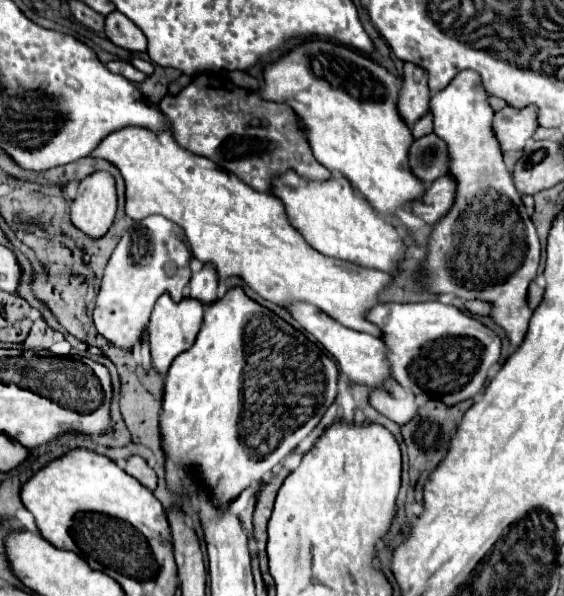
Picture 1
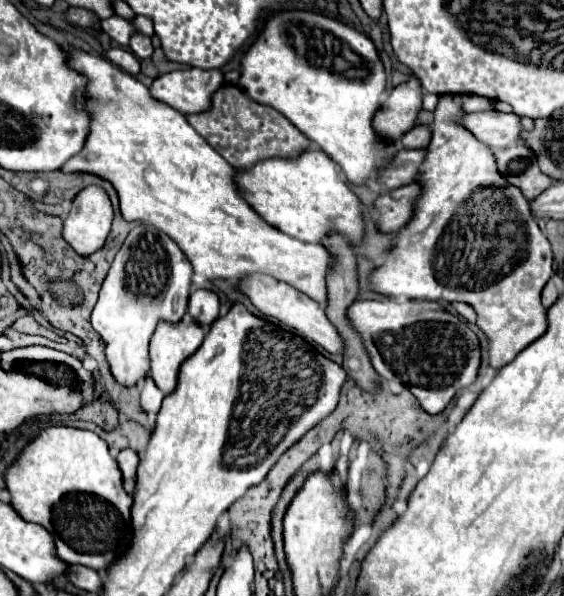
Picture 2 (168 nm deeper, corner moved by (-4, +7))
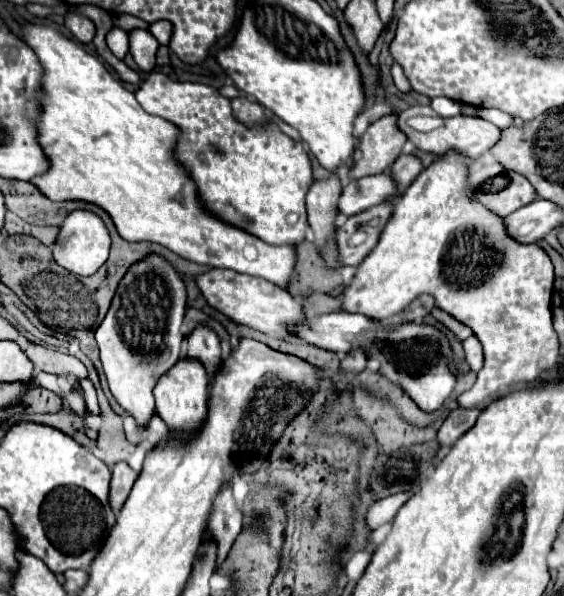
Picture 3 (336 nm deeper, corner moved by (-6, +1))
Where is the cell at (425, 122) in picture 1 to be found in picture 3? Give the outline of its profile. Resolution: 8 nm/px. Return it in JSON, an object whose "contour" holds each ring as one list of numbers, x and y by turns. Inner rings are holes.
{"contour":[[400,155,394,161,394,165,390,167,390,175,394,175,394,183,398,183,398,197,402,195,402,191,406,191,406,187,410,187,410,183,420,175,420,171,420,159,416,159,414,155]]}

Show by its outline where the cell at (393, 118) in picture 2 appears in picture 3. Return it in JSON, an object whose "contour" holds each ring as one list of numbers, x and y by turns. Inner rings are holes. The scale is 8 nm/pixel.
{"contour":[[386,115,374,121,358,139,360,159,354,159,348,177,360,179,382,173,396,161,404,143,406,135,396,127,396,115]]}

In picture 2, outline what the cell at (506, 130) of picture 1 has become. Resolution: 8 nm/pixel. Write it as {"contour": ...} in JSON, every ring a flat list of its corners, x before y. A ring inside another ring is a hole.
{"contour":[[490,109,482,113,470,113,462,119,462,123,476,135,476,139,490,145,492,149,504,149,522,141,522,123,520,115,516,113,500,113,496,109]]}

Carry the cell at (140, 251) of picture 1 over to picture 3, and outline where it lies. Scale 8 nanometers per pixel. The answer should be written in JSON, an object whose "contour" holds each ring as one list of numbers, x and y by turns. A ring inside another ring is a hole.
{"contour":[[150,255,132,265,118,285,112,307,96,329,100,361,114,399,128,411,140,429,154,417,154,383,178,361,182,345,182,321,186,311,186,287,174,267,160,255]]}

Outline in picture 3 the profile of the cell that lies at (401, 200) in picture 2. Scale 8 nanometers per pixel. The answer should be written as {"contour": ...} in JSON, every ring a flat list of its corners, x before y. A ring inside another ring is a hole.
{"contour":[[386,201,348,217,348,221,336,231,338,261,348,267,360,265,364,257,374,249,380,231,388,223,390,215,392,215,392,205]]}

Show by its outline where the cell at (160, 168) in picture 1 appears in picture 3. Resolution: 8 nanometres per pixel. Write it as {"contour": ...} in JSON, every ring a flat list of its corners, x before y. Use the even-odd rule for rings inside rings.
{"contour":[[24,25,22,41,34,53,38,53,38,61,44,69,40,81,42,97,36,135,44,155,50,161,50,167,30,181,34,187,38,187,38,191,42,191,42,195,46,195,50,201,86,201,98,205,112,217,118,235,126,241,158,243,188,261,208,267,234,269,238,273,262,277,280,287,286,287,296,263,294,249,286,245,268,245,254,235,248,235,246,231,238,231,236,227,206,215,206,211,198,207,194,183,190,181,184,167,174,159,178,129,172,123,148,115,136,103,134,93,124,89,96,57,86,53,58,29,50,25]]}

